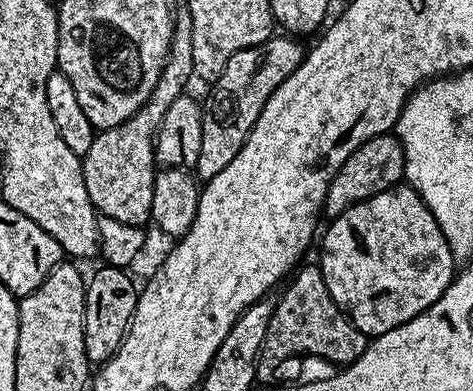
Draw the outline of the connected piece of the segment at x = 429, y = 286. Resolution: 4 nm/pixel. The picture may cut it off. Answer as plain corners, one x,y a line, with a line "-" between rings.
408,184
391,186
390,189
380,192
376,196
372,196
368,200
356,203
352,208
344,211
340,217
333,219
329,225
330,227
327,228
326,235
324,235
324,230
320,238
320,246
322,242
322,259
320,259
322,275
326,281
328,292
336,300
338,307
346,313
350,323
364,335
377,336
383,334
400,324
404,324
408,320
412,320
417,314
423,314
431,304
436,300
440,300
442,293
445,292
456,277
456,269
454,270
456,259
452,251
448,248
448,240
444,240
444,232
440,232
440,224
436,224
432,212
424,204
422,197

